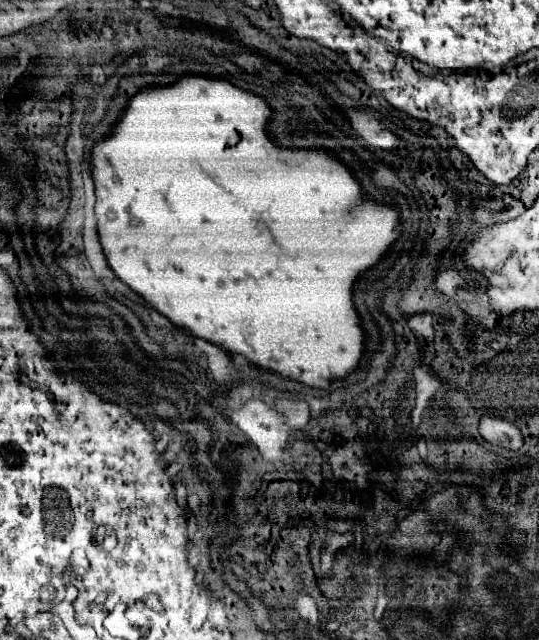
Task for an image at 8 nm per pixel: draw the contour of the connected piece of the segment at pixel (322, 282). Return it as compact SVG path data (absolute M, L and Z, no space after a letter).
M193 75L181 77L179 83L169 87L149 87L137 93L129 101L123 119L115 125L113 133L93 149L99 241L107 263L117 277L141 299L165 313L173 325L187 327L195 337L209 339L235 355L243 355L251 363L281 373L283 377L295 379L309 387L327 389L335 377L347 377L353 373L363 355L365 339L353 305L353 283L357 275L373 267L389 251L389 245L401 235L397 229L399 213L393 207L377 205L365 199L357 179L351 175L351 171L347 171L347 167L343 167L343 163L339 163L339 159L335 159L335 155L327 155L327 151L283 149L275 145L265 133L269 115L271 109L261 97L233 87L227 81L213 81Z

